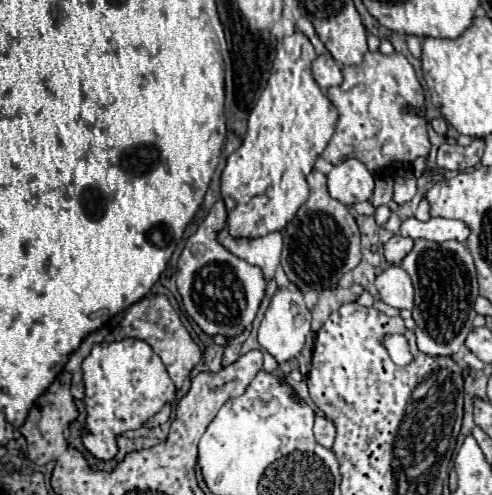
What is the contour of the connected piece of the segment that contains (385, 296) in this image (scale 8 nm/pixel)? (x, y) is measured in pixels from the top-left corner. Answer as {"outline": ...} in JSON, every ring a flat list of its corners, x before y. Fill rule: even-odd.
{"outline":[[388,266,378,278,376,288,380,292,382,302,398,310,412,310,414,306,414,288,410,276,400,266]]}

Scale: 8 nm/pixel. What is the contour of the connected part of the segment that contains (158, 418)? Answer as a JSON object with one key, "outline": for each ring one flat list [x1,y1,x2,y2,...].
{"outline":[[167,403,162,410,144,423,144,427,153,428,165,424,171,415,171,403]]}

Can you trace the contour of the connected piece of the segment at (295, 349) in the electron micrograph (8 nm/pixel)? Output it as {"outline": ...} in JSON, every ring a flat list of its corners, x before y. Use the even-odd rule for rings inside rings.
{"outline":[[278,288,276,294,272,296,272,302,264,314,264,320,258,330,258,342,264,350,268,350,278,364,292,360,300,354,304,340,310,332,310,310,304,304,302,292,300,290,290,290,290,288]]}

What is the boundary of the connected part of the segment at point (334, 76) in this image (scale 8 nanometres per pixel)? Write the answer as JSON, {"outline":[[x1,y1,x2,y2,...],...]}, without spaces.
{"outline":[[322,54,312,62,312,72,314,80,322,90,328,90,332,86,342,84,342,70,336,64,336,60,330,54]]}

